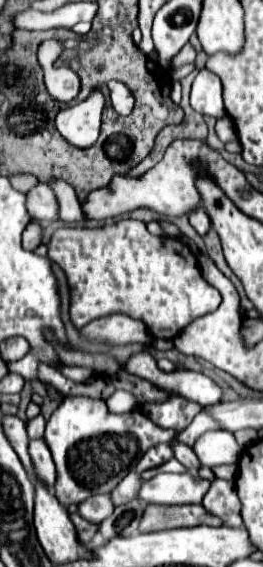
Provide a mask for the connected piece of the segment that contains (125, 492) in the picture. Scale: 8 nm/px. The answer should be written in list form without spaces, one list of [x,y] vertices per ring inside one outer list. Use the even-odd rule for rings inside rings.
[[[131,471],[113,491],[111,491],[111,501],[115,507],[129,503],[131,499],[137,499],[137,491],[141,487],[141,477],[137,471]]]

